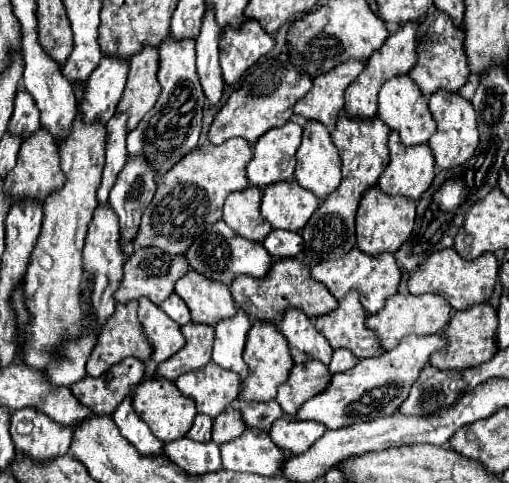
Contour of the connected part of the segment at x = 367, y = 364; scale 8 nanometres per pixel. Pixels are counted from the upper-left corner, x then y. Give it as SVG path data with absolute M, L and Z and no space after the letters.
M445 332L433 334L433 336L409 334L399 342L397 348L375 358L363 358L349 372L333 374L327 390L307 400L299 408L295 418L323 422L327 428L335 430L335 428L345 428L357 422L369 422L381 416L395 414L399 406L407 400L407 394L415 378L419 378L419 372L423 370L423 366L429 364L429 356L445 346L447 346Z

